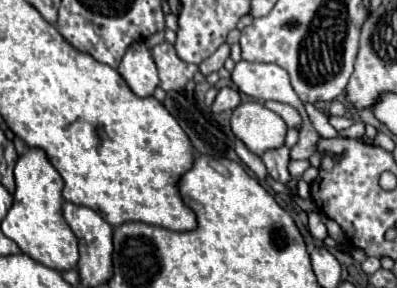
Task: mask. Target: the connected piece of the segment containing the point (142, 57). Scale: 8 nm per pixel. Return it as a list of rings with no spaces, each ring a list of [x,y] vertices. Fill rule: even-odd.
[[[145,42],[131,44],[117,70],[123,76],[123,80],[127,82],[127,86],[141,98],[151,96],[159,84],[157,66],[155,66],[151,50],[145,46]]]

